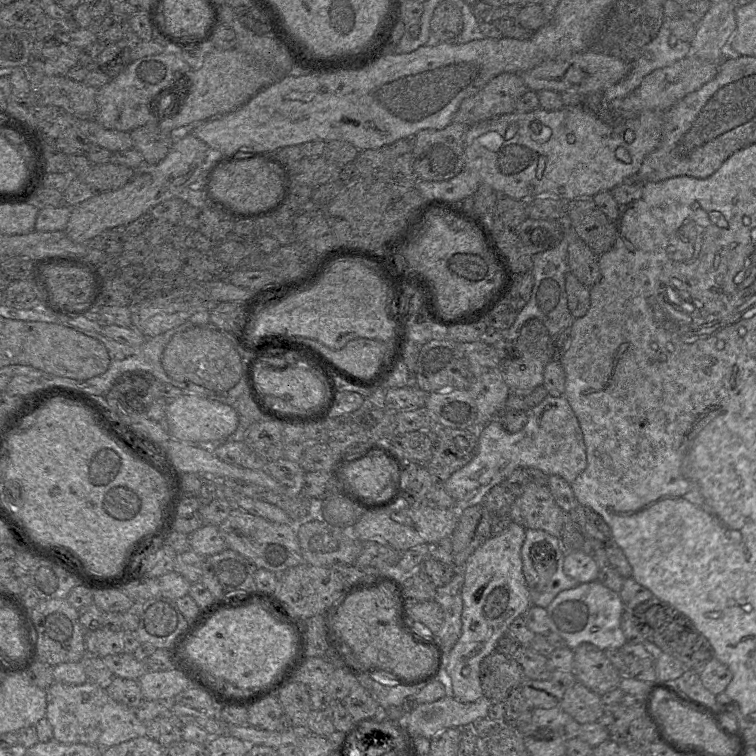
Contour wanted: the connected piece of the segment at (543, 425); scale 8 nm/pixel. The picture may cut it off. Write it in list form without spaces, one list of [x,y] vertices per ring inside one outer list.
[[[548,396],[528,411],[526,425],[517,433],[510,433],[501,421],[490,421],[478,430],[478,450],[473,459],[454,472],[444,483],[443,488],[454,499],[456,510],[483,504],[484,498],[492,487],[502,484],[517,468],[536,468],[547,475],[556,475],[568,483],[575,481],[587,467],[586,447],[583,433],[571,406],[564,396]]]

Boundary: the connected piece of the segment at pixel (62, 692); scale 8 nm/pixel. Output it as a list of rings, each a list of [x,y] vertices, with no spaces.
[[[54,682],[46,690],[46,700],[45,718],[52,727],[53,740],[59,743],[80,743],[108,748],[146,735],[146,725],[138,719],[134,708],[114,701],[105,688],[93,682],[80,685]]]

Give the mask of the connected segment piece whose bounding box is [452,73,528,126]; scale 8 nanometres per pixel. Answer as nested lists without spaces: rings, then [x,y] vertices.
[[[502,73],[480,91],[465,98],[453,115],[452,122],[467,126],[514,112],[516,100],[528,88],[517,73]]]

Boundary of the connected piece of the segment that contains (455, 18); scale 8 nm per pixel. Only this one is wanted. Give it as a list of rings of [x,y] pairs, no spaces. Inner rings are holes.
[[[450,1],[440,2],[430,20],[430,41],[455,44],[462,29],[463,20],[458,7]]]

